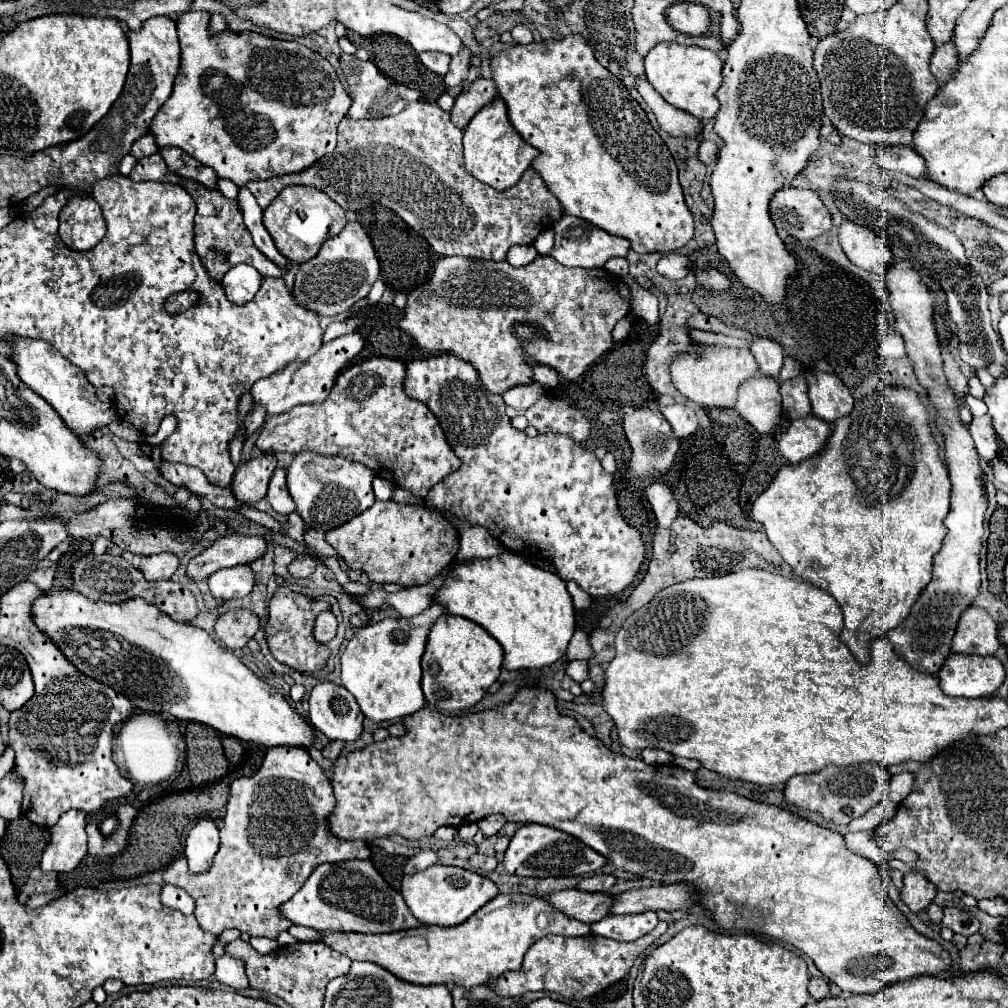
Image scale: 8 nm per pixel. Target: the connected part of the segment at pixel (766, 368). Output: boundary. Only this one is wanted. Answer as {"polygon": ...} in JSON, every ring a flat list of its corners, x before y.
{"polygon":[[753,336,749,340,749,350,755,356,759,370,767,376,779,376,779,370,783,366,783,350,777,342,761,336]]}

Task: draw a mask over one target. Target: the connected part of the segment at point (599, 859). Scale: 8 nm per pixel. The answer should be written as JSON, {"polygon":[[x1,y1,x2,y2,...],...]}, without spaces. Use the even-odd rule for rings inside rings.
{"polygon":[[525,824,521,826,515,836,511,838,511,844,507,848,505,858,505,870,515,876,531,876,531,878,549,878,549,876,587,876,595,874,607,864,607,860,595,852,593,848,579,842,575,836,541,826,541,824]]}

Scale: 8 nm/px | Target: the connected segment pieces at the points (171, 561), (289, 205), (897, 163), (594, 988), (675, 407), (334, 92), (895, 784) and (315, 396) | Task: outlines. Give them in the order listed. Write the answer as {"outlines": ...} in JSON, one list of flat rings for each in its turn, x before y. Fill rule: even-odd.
{"outlines":[[[131,552,121,554,127,562,131,562,137,570,143,572,149,580,169,580,173,572,179,568,179,558,173,552,161,552,155,556,139,556]],[[287,186,279,192,275,202,271,202,265,208,263,222,277,250,291,262,303,264,317,256,321,244,327,238,337,236,345,228,347,214,339,204,327,198,321,190,315,190,311,186]],[[877,146,877,150,877,162,881,168,905,172,917,180,929,180,925,160,919,158,913,146]],[[659,922,649,934,637,938,635,942,619,942,619,940,611,940,595,934,581,936,581,938,545,936,527,950,521,970,501,974,493,988,501,996,519,996,529,990,545,990,545,992,557,992,565,998,583,1000,587,996,601,992,609,984,619,982,633,966,633,960,651,942,655,942,667,928,669,928,667,922]],[[671,404,671,406,663,406,661,414,665,416,665,420,671,424,673,434,677,438,687,438,697,430,697,416,695,412,685,406,685,404]],[[185,12,177,18,181,66,169,100,151,122,151,134,159,150,177,146,197,162,211,166,219,178,227,178,237,186,245,186,251,180,301,172,319,156,333,152,337,144,337,126,351,106,351,98,337,80,331,64,303,44,269,38,259,32,223,30,211,34,209,22,209,12]],[[903,772,903,774,897,774,891,778,891,784,889,784,889,792,887,792,887,798,891,798,895,804,901,804,905,796,909,796,911,792,911,786,913,786,913,774,911,772]],[[357,332,335,338,335,340,327,342,327,344,323,344,321,350,317,354,313,354,307,362,293,362,291,366,287,366,285,370,273,374,271,378,263,378,263,380,255,382,255,386,253,386,253,402,257,406,263,406,267,416,287,412,287,410,291,410,293,406,299,406,299,404,323,402,329,396,331,388,333,388,337,372,345,364,349,364,361,352,361,348,363,348,363,338]]]}

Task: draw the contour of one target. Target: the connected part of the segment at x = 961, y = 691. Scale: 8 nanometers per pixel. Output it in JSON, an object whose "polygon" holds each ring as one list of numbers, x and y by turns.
{"polygon":[[951,654,939,670,941,690,947,696,983,698,993,696,1005,680,999,658,979,654]]}

